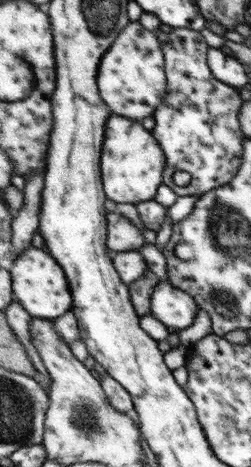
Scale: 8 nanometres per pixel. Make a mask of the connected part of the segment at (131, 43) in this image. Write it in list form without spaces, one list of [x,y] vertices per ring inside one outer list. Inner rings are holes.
[[[138,21],[131,22],[128,30],[116,38],[116,46],[104,58],[104,70],[100,70],[100,94],[108,102],[111,112],[121,117],[140,121],[152,117],[166,96],[166,76],[164,76],[164,55],[156,36],[144,30]]]

